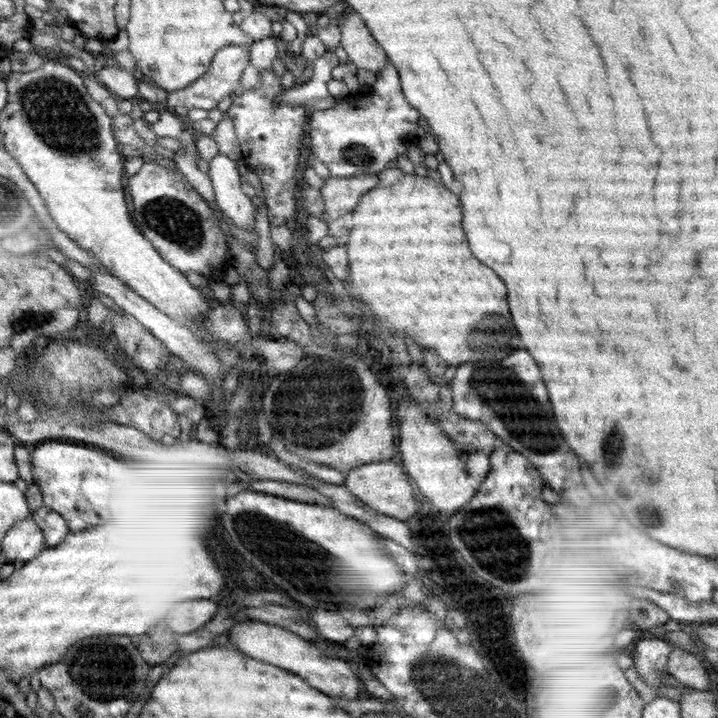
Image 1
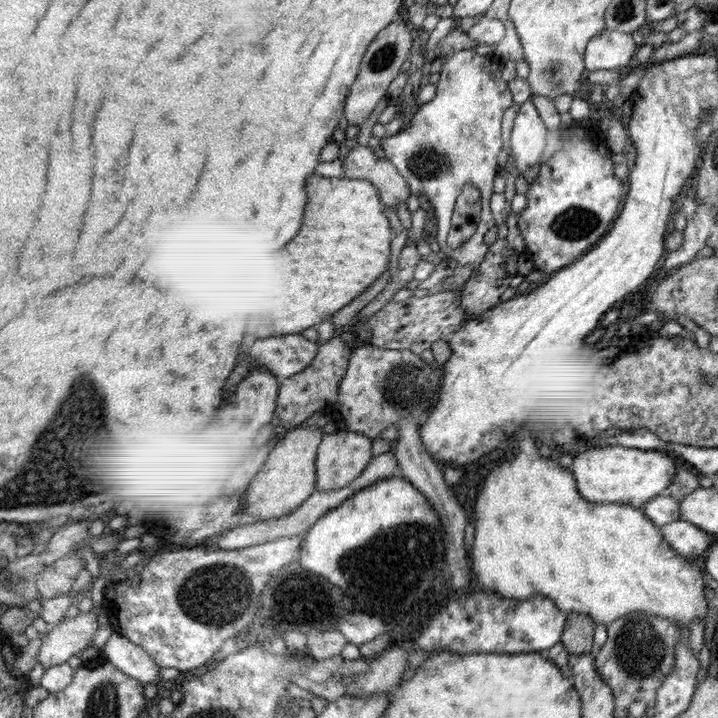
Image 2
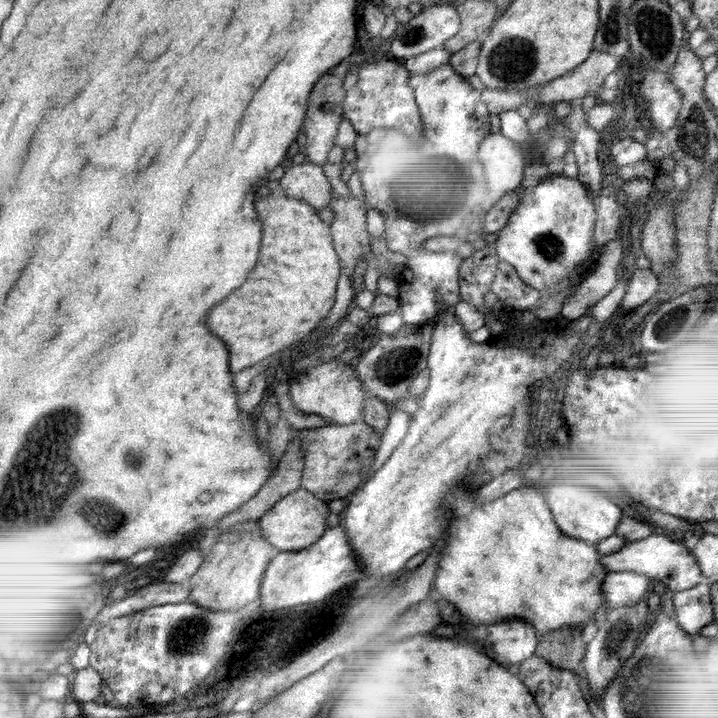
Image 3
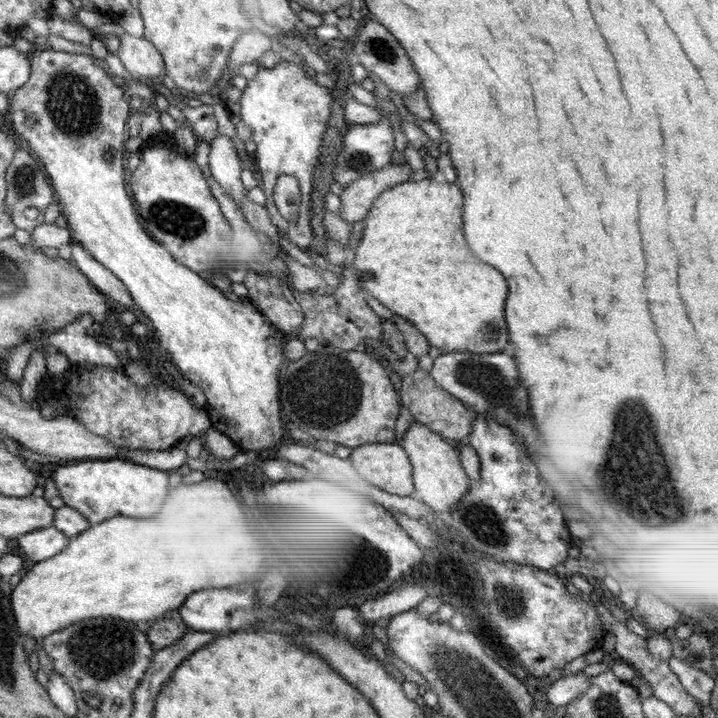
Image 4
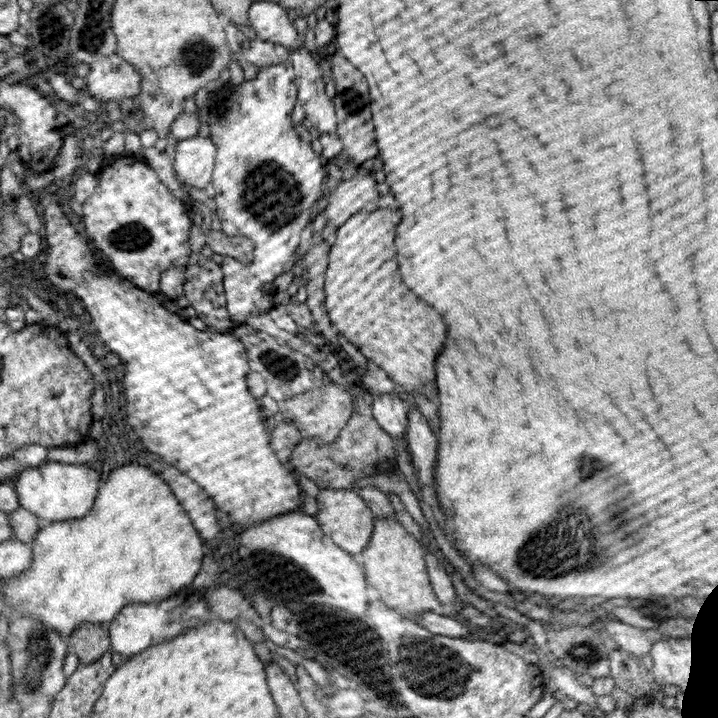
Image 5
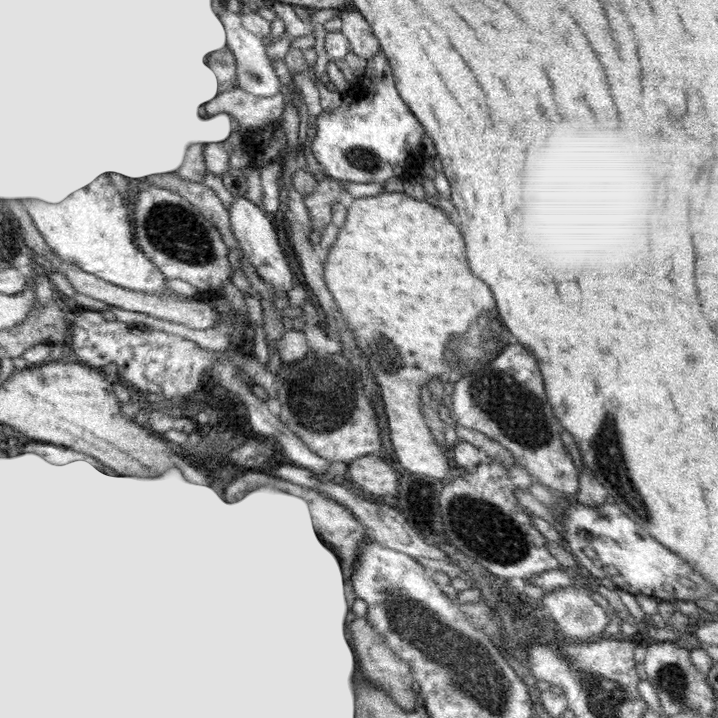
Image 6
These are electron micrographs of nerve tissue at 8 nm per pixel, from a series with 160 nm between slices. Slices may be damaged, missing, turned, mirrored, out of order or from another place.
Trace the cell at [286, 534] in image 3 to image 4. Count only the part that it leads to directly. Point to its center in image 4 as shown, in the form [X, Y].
[387, 467]

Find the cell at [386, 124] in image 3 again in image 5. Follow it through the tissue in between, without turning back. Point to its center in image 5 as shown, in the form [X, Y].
[321, 111]

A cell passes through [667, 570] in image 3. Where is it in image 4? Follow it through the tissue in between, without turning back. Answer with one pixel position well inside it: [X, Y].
[14, 517]

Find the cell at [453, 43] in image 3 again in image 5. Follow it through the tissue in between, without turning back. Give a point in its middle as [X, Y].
[234, 6]

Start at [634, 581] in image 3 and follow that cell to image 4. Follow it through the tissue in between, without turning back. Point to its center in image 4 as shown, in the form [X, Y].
[39, 546]

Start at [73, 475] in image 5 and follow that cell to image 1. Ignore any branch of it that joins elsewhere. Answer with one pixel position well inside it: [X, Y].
[86, 486]

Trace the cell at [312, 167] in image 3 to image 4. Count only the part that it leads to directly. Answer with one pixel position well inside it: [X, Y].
[357, 199]

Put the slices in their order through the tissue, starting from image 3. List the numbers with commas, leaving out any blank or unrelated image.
3, 5, 2, 4, 1, 6

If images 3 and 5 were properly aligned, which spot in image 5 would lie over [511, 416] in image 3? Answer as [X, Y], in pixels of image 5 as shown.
[157, 393]

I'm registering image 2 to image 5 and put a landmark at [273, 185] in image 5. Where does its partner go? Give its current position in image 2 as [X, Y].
[444, 149]

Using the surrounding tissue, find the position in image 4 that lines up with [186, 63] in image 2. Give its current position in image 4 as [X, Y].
[579, 77]

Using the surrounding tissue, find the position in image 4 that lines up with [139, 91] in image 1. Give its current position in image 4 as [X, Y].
[149, 79]

